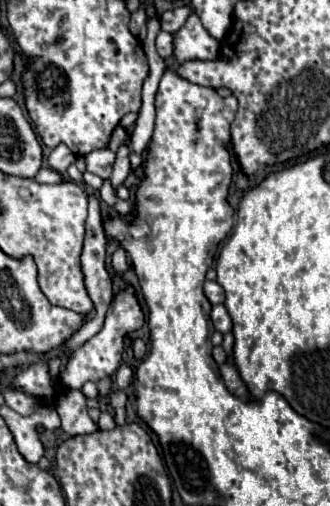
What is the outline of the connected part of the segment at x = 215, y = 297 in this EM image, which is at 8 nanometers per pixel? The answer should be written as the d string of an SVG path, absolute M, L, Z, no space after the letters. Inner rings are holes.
M206 281L204 283L204 293L206 293L206 297L212 305L224 303L224 289L216 281Z

